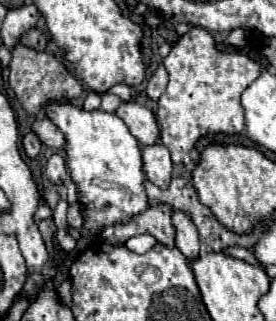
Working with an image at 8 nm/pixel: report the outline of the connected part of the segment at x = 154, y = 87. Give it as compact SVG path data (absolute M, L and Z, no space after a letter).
M159 64L159 66L157 66L157 70L153 72L153 76L151 76L151 78L149 78L149 82L147 82L145 96L147 96L147 98L151 98L153 102L157 102L157 100L159 100L159 96L165 92L165 88L167 88L167 70L165 70L165 66L163 66L163 64Z

